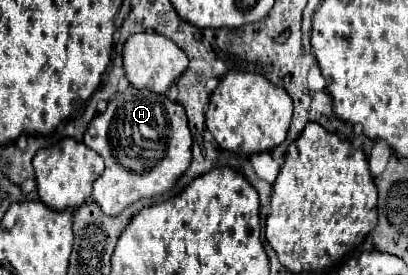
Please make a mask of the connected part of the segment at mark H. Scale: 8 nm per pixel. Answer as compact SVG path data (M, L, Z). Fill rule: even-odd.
M135 86L109 100L105 112L89 122L83 142L105 160L103 174L93 182L93 200L107 216L121 214L139 198L167 192L191 162L191 132L185 110L163 94Z

